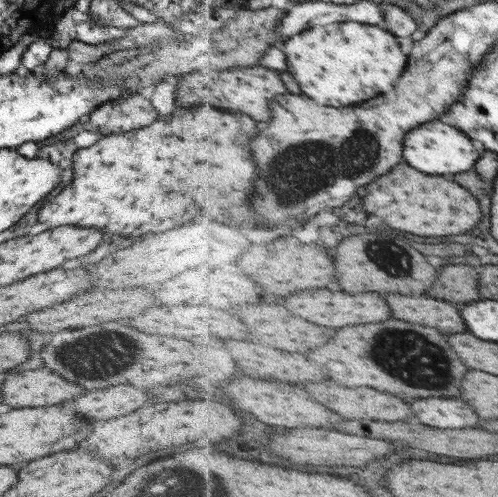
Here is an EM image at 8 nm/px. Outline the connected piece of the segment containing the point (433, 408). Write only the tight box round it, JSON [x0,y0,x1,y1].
[411,398,479,428]

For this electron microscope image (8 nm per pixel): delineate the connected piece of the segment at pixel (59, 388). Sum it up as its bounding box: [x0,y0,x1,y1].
[1,367,81,409]

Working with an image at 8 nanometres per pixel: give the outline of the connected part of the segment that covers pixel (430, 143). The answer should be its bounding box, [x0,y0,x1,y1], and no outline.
[403,122,481,176]

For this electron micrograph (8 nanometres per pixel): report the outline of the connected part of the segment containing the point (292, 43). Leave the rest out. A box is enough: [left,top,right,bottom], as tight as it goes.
[285,22,407,106]

